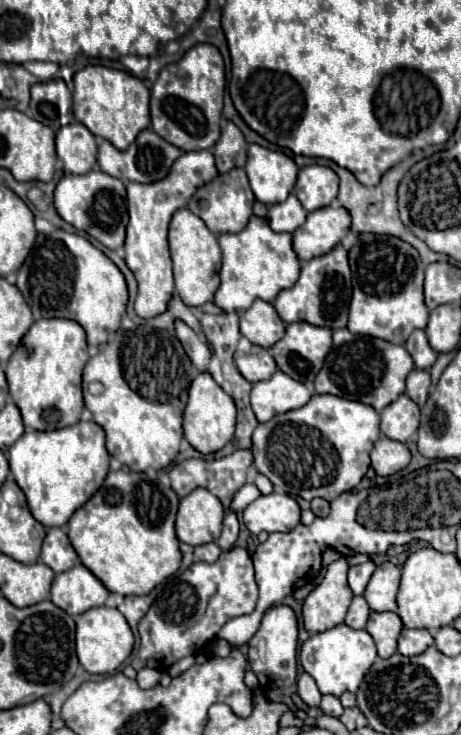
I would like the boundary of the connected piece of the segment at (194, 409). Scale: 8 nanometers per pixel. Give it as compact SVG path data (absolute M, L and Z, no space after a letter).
M199 372L193 378L191 388L189 388L189 402L187 402L185 418L183 418L185 438L201 454L211 454L211 452L221 450L233 438L235 412L237 410L235 410L233 398L227 392L223 392L223 388L213 380L209 372Z

